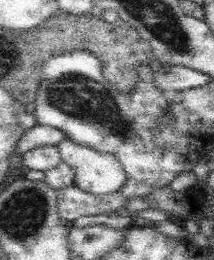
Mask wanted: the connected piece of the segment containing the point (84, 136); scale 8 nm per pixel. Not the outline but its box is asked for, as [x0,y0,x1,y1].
[33,50,189,225]

